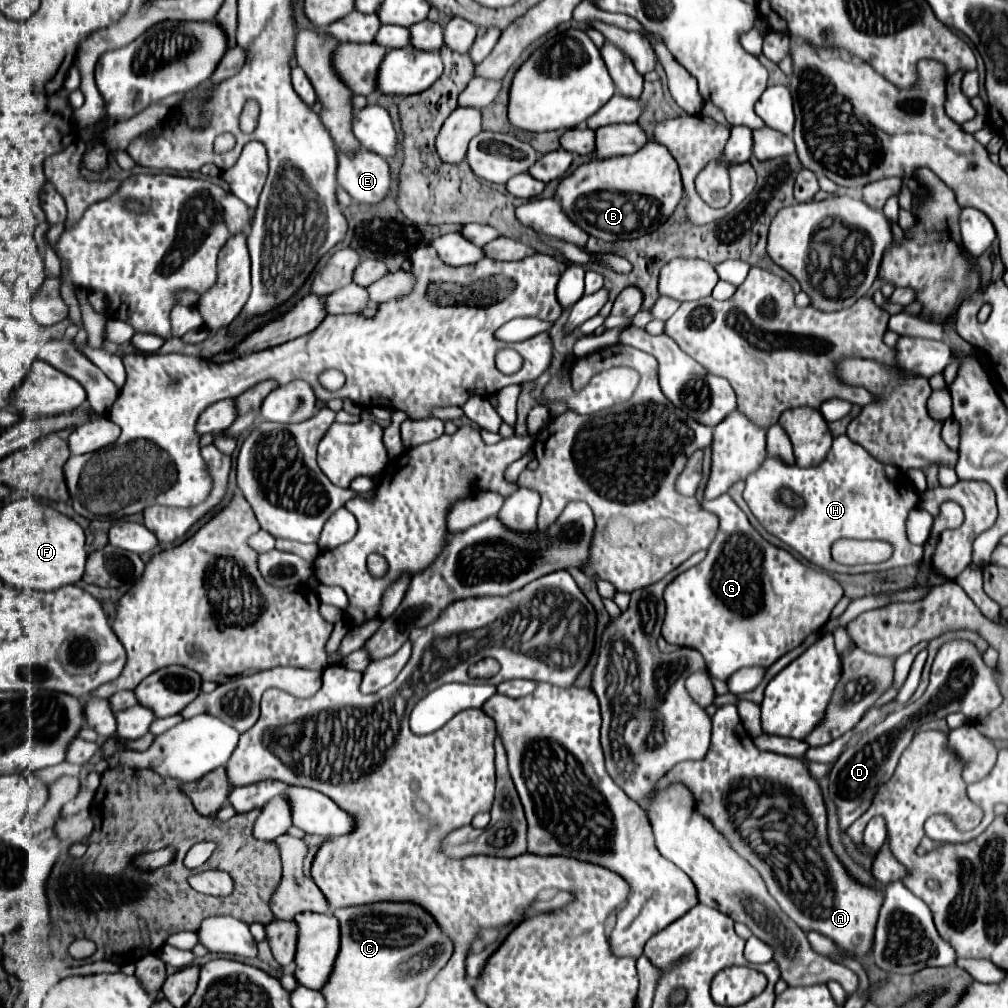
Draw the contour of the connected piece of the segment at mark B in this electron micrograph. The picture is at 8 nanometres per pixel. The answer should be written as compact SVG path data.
M648 142L646 146L642 146L642 150L638 150L632 156L614 156L606 160L594 158L578 166L570 176L560 180L554 198L560 202L564 214L576 226L580 226L586 234L600 238L604 242L632 240L632 238L650 234L652 230L656 230L660 224L664 224L670 218L670 214L682 200L682 180L680 180L678 164L668 152L668 148L656 142Z

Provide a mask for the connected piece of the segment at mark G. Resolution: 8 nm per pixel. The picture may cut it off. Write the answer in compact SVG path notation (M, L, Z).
M722 494L716 500L704 500L702 508L718 516L720 528L708 550L708 556L698 566L682 572L666 586L666 620L662 626L662 636L670 644L694 646L700 650L708 662L708 672L714 678L726 682L736 670L744 666L768 668L780 656L800 646L808 634L816 632L828 622L832 608L838 604L844 592L840 584L826 572L808 568L790 552L766 542L728 494Z

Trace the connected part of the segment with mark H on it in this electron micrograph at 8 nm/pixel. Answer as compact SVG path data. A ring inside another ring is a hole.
M846 434L836 436L834 444L828 452L828 456L814 468L800 468L800 466L786 466L780 458L766 458L764 464L746 478L746 490L744 500L750 506L752 514L758 518L758 522L776 538L780 538L784 544L800 552L808 562L828 570L828 572L846 572L846 574L860 574L860 572L880 572L890 570L896 566L910 566L914 562L922 562L924 548L914 546L906 538L906 516L912 508L918 506L918 494L914 492L912 484L908 482L906 474L902 474L898 468L890 464L878 462L874 456L870 456L860 444L852 442ZM778 490L792 490L796 496L802 498L802 508L790 508L784 502L778 500ZM838 538L856 538L856 540L884 540L894 546L894 554L890 560L882 564L864 564L864 566L840 566L832 560L830 548Z

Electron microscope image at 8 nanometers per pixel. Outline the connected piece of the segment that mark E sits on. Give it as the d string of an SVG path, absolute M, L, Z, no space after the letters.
M358 148L358 154L338 154L338 184L362 204L380 202L390 188L390 170L382 156Z

